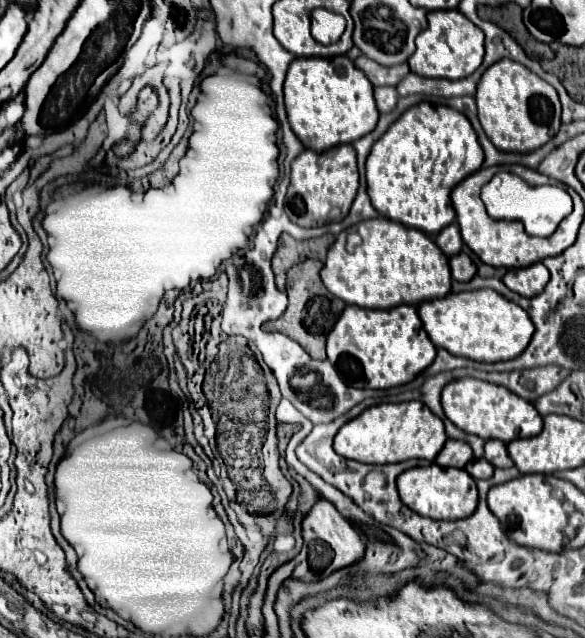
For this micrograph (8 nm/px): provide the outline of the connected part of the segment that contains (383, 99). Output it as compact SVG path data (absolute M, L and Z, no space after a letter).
M375 87L375 101L377 101L377 109L381 113L389 113L395 103L397 103L397 91L395 87Z

